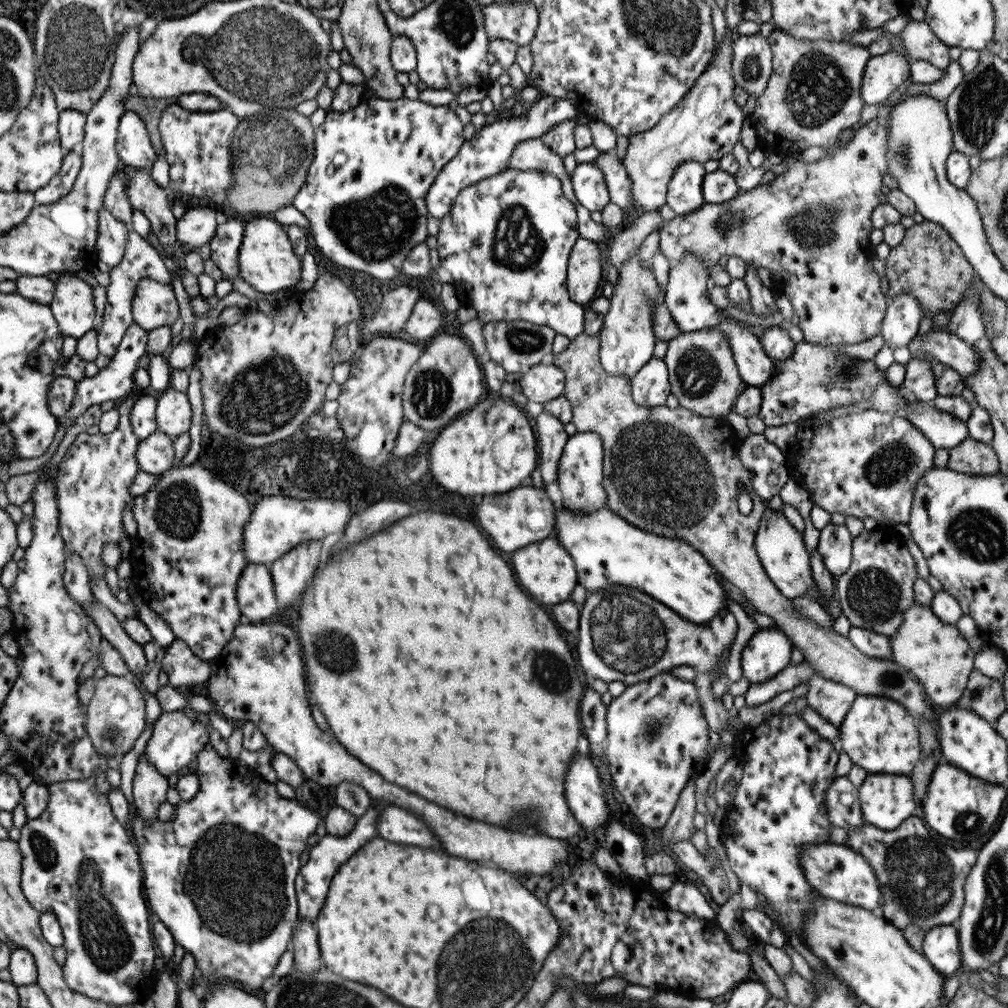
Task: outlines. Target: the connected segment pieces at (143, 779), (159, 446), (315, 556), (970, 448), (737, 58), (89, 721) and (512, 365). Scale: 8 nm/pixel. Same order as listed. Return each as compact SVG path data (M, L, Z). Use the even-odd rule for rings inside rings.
M143 752L138 756L132 779L133 804L137 814L148 823L156 818L157 806L166 801L166 778L153 768Z
M157 430L137 443L135 451L138 470L160 475L175 464L172 439Z
M311 539L267 565L279 609L295 606L311 584L309 578L315 576L313 572L319 566L319 548L321 541Z
M967 437L948 449L946 467L967 475L983 476L998 472L998 460L989 444Z
M759 32L739 35L731 48L730 67L734 86L757 99L772 71L772 52L766 38Z
M98 673L93 692L86 704L85 731L92 747L104 758L122 756L129 751L145 728L144 694L135 688L128 676Z
M524 320L493 321L482 324L482 337L489 360L499 363L507 372L520 371L525 374L529 368L539 364L545 354L549 354L556 332L547 326Z

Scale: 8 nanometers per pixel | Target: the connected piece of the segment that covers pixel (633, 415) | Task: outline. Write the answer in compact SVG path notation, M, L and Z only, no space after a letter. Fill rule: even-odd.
M581 332L575 336L575 338L570 339L565 350L551 356L551 365L556 366L559 368L559 370L562 370L562 374L564 375L565 387L563 387L562 395L570 402L570 407L572 410L570 422L574 424L576 432L594 432L596 435L599 435L599 438L601 439L603 451L602 485L606 494L605 506L608 509L611 509L617 516L620 516L623 520L626 520L629 524L635 526L635 528L640 528L645 532L651 532L657 536L683 540L689 544L689 546L692 546L697 552L700 552L705 557L705 560L707 560L707 562L709 562L714 570L720 575L722 580L731 582L732 586L739 589L741 595L747 599L747 603L749 603L749 605L751 605L757 613L771 618L773 623L779 627L778 631L782 632L786 636L786 638L792 644L792 647L797 647L797 649L801 651L803 660L809 663L809 667L813 668L817 675L822 676L827 680L836 682L837 684L842 684L843 686L853 690L853 692L855 692L857 695L882 696L897 701L905 710L907 710L908 714L911 714L911 716L917 716L917 718L925 718L925 720L932 721L934 715L932 710L929 710L929 700L926 698L926 694L924 693L920 683L908 670L905 670L905 668L901 666L897 666L897 664L893 663L891 660L871 659L859 652L857 648L854 648L846 637L839 635L833 628L831 630L817 628L817 624L815 624L815 622L811 622L811 620L805 620L805 618L801 618L801 616L797 616L797 612L793 612L793 610L791 610L792 600L785 598L785 596L781 596L779 590L777 590L777 588L771 584L771 580L767 578L764 568L761 566L760 560L756 555L756 550L754 549L753 544L755 531L757 530L759 521L762 518L762 512L765 509L765 502L762 501L761 498L759 498L750 487L750 474L741 464L741 461L738 459L737 455L737 450L742 440L737 436L737 433L733 430L733 427L726 421L726 419L724 417L714 418L701 416L679 405L674 408L668 408L666 405L649 407L637 406L631 398L630 377L611 376L610 374L607 374L600 365L598 359L598 348L598 337L589 336L587 333ZM739 482L741 482L742 486L744 486L743 490L747 492L752 502L752 507L747 515L743 515L737 511L737 505L735 501L737 500L737 492L739 492L739 488L737 487Z

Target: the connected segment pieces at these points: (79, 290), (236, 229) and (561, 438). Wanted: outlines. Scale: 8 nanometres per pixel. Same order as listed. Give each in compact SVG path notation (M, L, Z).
M61 271L48 307L63 337L81 338L93 328L92 287L74 273Z
M220 216L215 234L208 243L211 249L210 259L230 282L235 274L238 275L237 253L243 238L243 230L243 221Z
M541 411L535 417L535 434L539 444L539 470L543 483L556 482L559 457L568 435L563 424L551 414Z

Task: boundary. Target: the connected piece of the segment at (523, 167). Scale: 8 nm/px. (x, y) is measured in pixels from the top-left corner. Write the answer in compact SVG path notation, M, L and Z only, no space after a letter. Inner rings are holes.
M540 138L521 141L514 148L512 155L509 156L507 169L519 170L520 172L539 171L557 177L560 180L564 197L577 205L570 178L565 174L562 157L551 152L548 146L541 143Z

